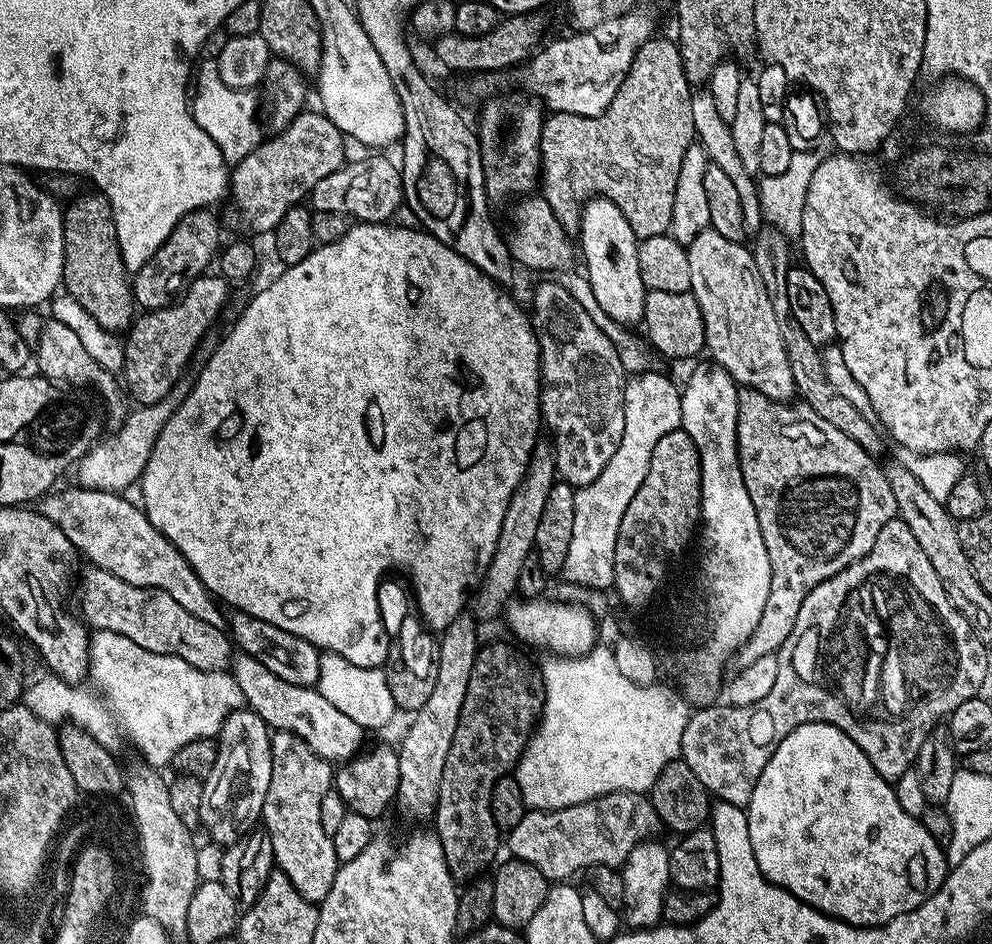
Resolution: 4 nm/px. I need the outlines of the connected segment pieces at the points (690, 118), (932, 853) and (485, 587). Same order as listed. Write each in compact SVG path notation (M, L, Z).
M651 38L636 52L636 57L633 58L633 64L630 66L629 72L621 84L621 88L614 94L613 101L610 102L607 110L601 116L582 117L578 114L552 112L545 119L544 125L542 126L542 138L540 139L542 195L546 198L550 210L554 210L554 218L558 218L558 222L562 225L565 232L569 234L579 233L581 207L593 194L596 196L605 196L610 202L614 202L614 206L618 206L618 210L622 210L622 214L628 219L630 226L634 230L634 234L640 240L663 236L671 229L672 215L674 214L674 190L678 186L678 170L682 170L683 155L686 154L688 147L696 140L694 113L690 110L693 91L693 85L689 84L684 73L679 43L675 39L658 40L658 38Z
M803 724L794 729L774 750L770 762L766 762L766 770L762 770L762 778L754 786L754 794L750 798L748 807L748 821L750 822L750 846L754 850L754 858L758 858L758 870L771 884L777 884L779 888L785 888L794 898L806 902L810 907L819 912L825 912L835 920L844 920L848 924L856 924L859 928L875 928L889 924L894 918L898 918L907 912L914 912L926 898L930 898L942 886L945 876L950 871L950 865L946 859L945 849L926 830L926 826L917 817L906 814L902 805L898 803L895 787L862 754L858 742L844 733L843 728L837 724Z
M544 446L537 447L536 451L532 453L532 460L529 462L527 470L524 471L522 482L516 487L516 493L512 495L512 501L506 510L506 518L502 520L502 530L498 538L498 546L494 550L494 558L478 588L480 608L486 615L494 615L500 607L501 611L513 599L514 593L517 591L516 583L520 577L520 571L536 547L538 522L542 519L546 498L557 480L556 461L553 453L549 449L547 452Z

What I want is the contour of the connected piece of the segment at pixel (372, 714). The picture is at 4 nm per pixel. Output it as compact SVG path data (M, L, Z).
M326 650L321 653L316 689L328 702L337 706L342 714L349 715L365 730L384 728L398 714L392 692L388 688L385 671L380 668L354 666L337 652Z

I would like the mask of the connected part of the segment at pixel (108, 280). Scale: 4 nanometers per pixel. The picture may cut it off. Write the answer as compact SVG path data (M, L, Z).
M99 191L77 195L64 213L64 278L63 287L108 332L120 334L134 319L134 288L128 285L130 274L118 246L114 210Z

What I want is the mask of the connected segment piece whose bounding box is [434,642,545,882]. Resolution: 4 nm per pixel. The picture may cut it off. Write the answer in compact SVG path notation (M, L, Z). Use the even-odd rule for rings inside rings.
M496 642L494 644L485 643L475 656L474 668L470 672L469 685L466 688L465 701L462 704L462 714L458 714L458 726L454 729L454 742L450 742L450 754L446 754L446 766L442 766L442 782L438 786L438 802L434 813L434 831L442 842L442 850L446 854L446 866L450 870L452 879L457 882L467 882L481 874L487 873L493 867L492 859L496 856L496 851L502 848L502 829L496 825L496 819L492 813L492 791L498 781L509 775L520 762L520 756L527 750L528 741L532 739L533 732L540 715L544 712L545 702L545 682L543 669L534 664L520 649L514 648L510 644Z

